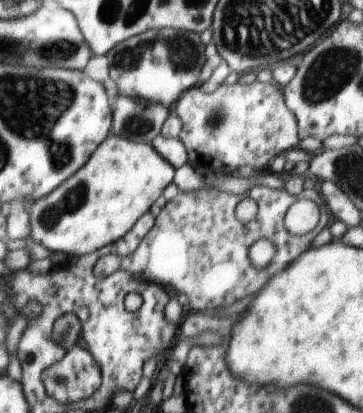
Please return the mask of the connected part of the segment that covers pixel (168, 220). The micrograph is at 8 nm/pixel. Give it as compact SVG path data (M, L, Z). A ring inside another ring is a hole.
M255 185L238 195L207 186L196 191L177 192L166 202L164 211L157 217L157 224L142 240L140 247L128 256L102 257L94 267L94 275L108 277L113 270L127 271L143 281L171 288L174 294L184 293L193 312L228 307L234 301L257 292L270 277L286 269L308 249L312 239L328 223L328 210L324 198L314 188L306 189L301 196L266 185ZM246 198L255 202L257 211L251 220L242 223L236 219L234 207ZM300 198L317 204L319 220L308 233L290 235L284 227L283 217L289 205ZM258 240L268 240L276 249L272 261L264 269L257 269L250 257L250 249Z

